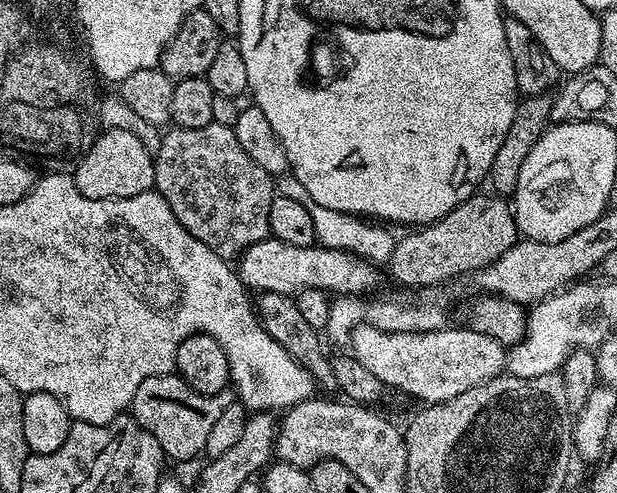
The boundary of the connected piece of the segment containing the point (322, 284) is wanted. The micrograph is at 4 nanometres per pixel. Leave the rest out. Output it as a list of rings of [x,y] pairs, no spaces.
[[[267,238],[251,245],[240,255],[239,274],[242,283],[250,292],[283,293],[296,297],[303,288],[328,291],[334,296],[360,295],[368,296],[381,283],[378,264],[360,259],[349,251],[340,251],[330,247],[314,245],[300,247],[287,245],[275,238]]]

